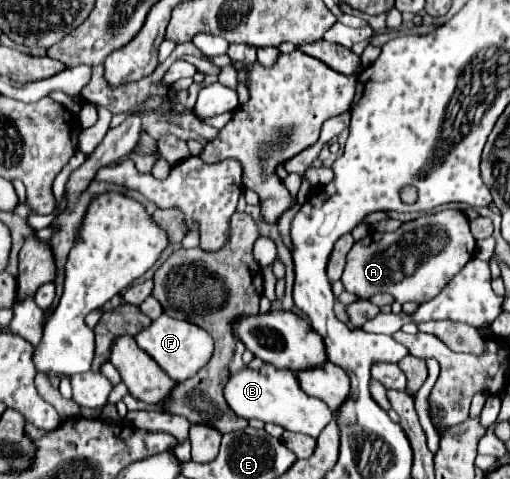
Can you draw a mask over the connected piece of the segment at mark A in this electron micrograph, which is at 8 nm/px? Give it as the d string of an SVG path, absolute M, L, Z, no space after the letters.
M445 209L433 215L423 215L403 223L393 233L369 233L357 241L343 271L345 291L359 299L369 299L375 293L389 293L397 303L425 303L437 297L445 285L457 275L475 253L475 237L469 231L469 219L459 209Z

